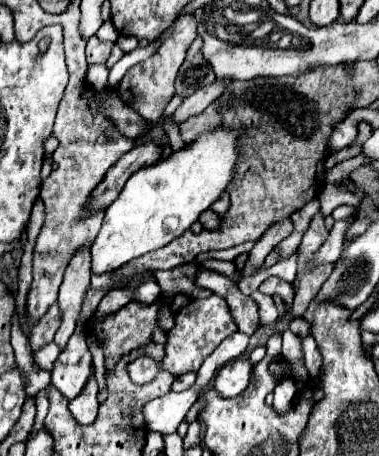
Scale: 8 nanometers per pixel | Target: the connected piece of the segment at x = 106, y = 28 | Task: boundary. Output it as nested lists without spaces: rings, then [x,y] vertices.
[[[108,20],[100,26],[100,32],[96,34],[100,40],[108,40],[108,42],[116,42],[118,40],[118,30],[114,28],[114,24]]]

